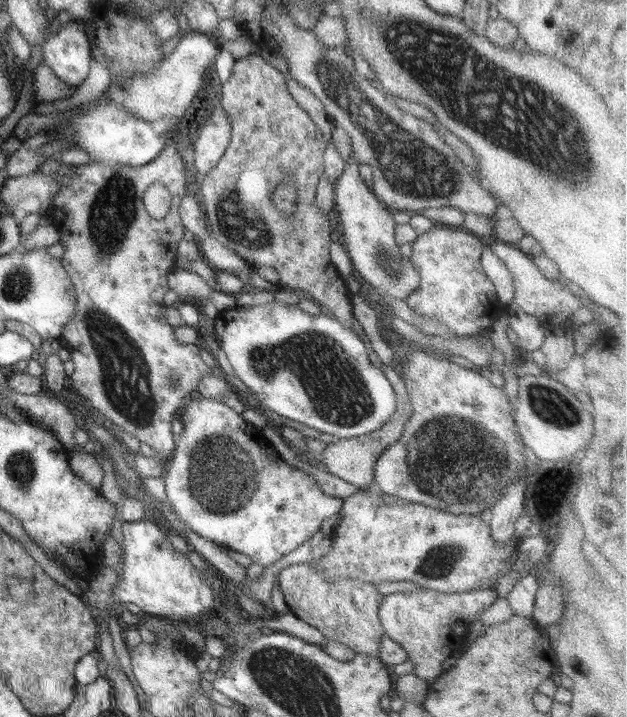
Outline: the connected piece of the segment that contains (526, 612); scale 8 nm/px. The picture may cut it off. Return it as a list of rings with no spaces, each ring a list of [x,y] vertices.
[[[538,573],[522,574],[512,590],[508,593],[507,599],[515,614],[532,618],[535,608],[535,598],[540,586],[541,577]]]

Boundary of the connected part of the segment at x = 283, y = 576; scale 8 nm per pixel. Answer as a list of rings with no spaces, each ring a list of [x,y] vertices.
[[[290,564],[279,572],[278,582],[289,612],[322,632],[326,639],[340,642],[356,653],[378,657],[378,647],[385,637],[379,619],[383,594],[372,583],[359,578],[344,577],[326,581],[312,564]]]

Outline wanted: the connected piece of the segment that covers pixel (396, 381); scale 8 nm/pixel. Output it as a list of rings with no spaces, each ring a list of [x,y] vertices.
[[[385,365],[382,366],[381,370],[384,372],[386,378],[388,378],[388,381],[392,384],[397,397],[397,407],[395,414],[392,417],[392,421],[384,424],[381,428],[378,428],[378,431],[372,434],[366,434],[364,436],[350,439],[339,439],[333,443],[328,443],[321,453],[322,460],[324,460],[324,467],[328,472],[330,472],[330,474],[342,478],[342,480],[353,484],[360,490],[374,487],[374,465],[376,465],[378,455],[382,454],[388,445],[400,439],[405,423],[407,422],[408,417],[412,415],[412,406],[409,404],[407,389],[400,371],[396,369],[396,366]]]

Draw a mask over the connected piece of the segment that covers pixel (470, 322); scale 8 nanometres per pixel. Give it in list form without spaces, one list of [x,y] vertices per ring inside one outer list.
[[[436,225],[402,247],[400,252],[416,265],[420,273],[418,288],[405,298],[420,319],[420,324],[426,318],[436,318],[449,328],[450,336],[458,337],[481,336],[491,332],[495,321],[507,307],[498,300],[493,282],[482,268],[485,241],[462,228]]]

